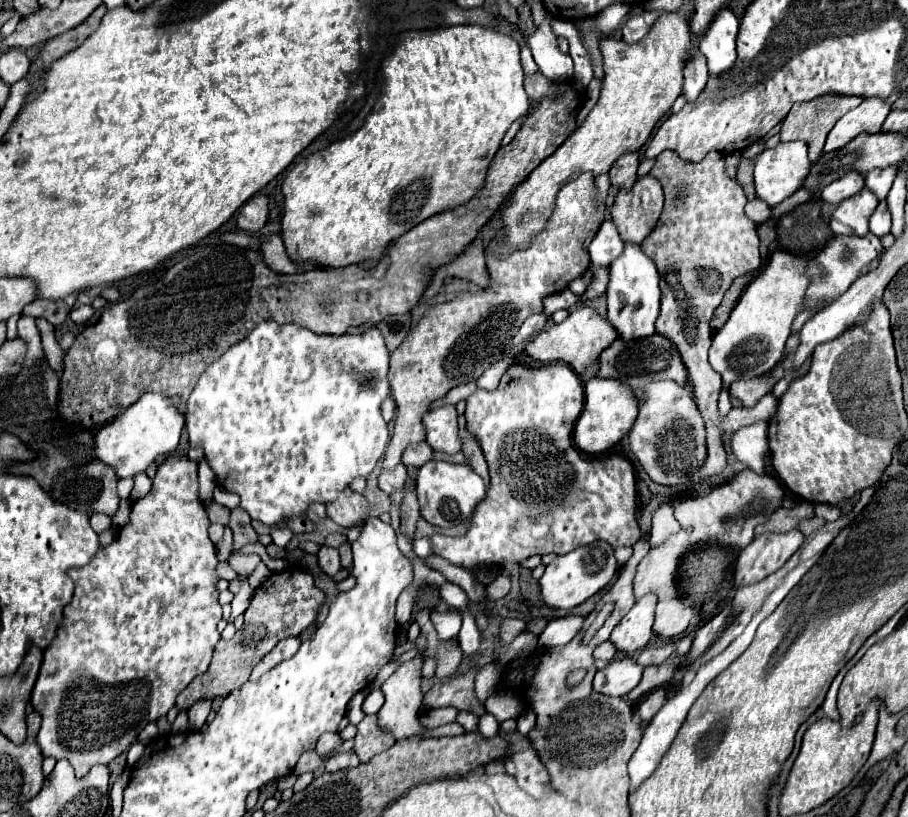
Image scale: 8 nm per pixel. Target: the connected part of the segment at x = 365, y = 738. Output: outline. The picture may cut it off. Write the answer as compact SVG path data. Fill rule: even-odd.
M365 716L357 724L357 736L355 736L353 750L361 762L371 760L375 754L391 748L393 744L395 744L395 738L377 726L377 716Z

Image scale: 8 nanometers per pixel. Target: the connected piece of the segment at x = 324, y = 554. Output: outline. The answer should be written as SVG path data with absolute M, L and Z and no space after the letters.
M321 546L319 552L317 552L317 562L319 562L319 570L323 574L327 574L329 578L333 578L341 570L337 548L325 548L325 546Z

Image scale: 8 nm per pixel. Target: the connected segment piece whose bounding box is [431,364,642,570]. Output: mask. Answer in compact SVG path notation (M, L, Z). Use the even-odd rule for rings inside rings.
M513 364L501 378L499 382L499 388L493 390L493 392L487 392L487 390L477 390L473 392L469 398L467 398L467 410L465 410L465 416L467 416L467 428L477 436L481 448L483 448L483 454L485 454L485 460L489 464L489 476L491 476L491 484L489 484L489 490L487 490L487 498L477 506L477 510L473 512L473 520L471 520L471 528L465 536L461 538L451 538L451 536L443 536L443 534L435 534L431 536L433 540L433 546L435 546L435 554L447 558L449 562L461 566L461 568L467 568L467 570L473 570L477 566L505 566L505 564L519 564L523 562L525 558L533 556L533 554L565 554L565 552L571 552L583 544L591 544L595 540L605 540L609 542L613 548L617 546L633 546L637 542L642 534L637 520L637 488L636 477L633 474L633 464L623 458L623 456L609 456L609 458L587 458L583 456L573 444L571 444L571 432L573 432L573 424L579 416L579 412L583 410L583 384L579 380L579 376L567 368L565 364L549 364L549 366L541 366L541 368L529 368L529 366L521 366L521 364Z

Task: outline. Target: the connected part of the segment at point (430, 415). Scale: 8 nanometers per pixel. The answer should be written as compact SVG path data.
M439 406L425 414L423 424L427 426L427 442L437 452L455 454L461 450L459 438L459 424L457 424L457 410L455 406Z

